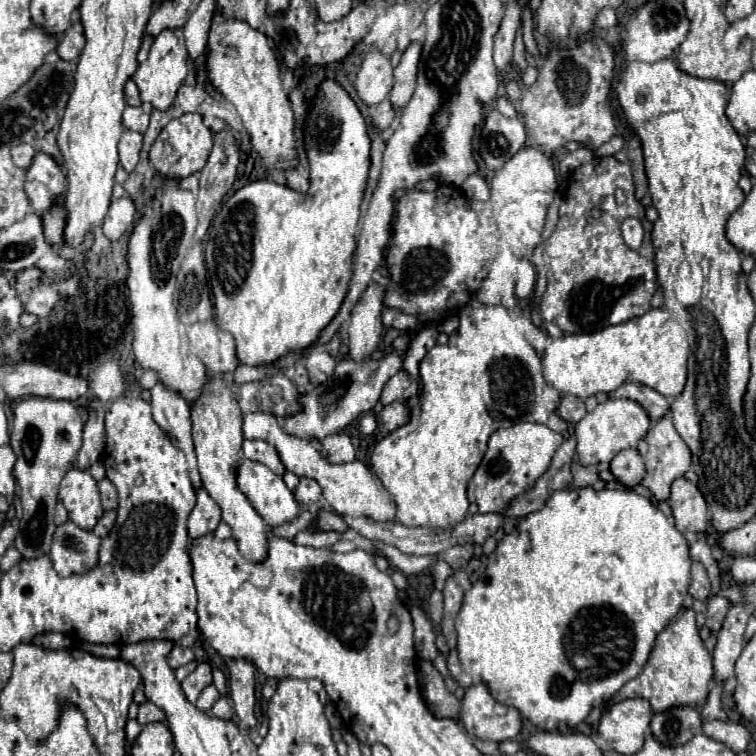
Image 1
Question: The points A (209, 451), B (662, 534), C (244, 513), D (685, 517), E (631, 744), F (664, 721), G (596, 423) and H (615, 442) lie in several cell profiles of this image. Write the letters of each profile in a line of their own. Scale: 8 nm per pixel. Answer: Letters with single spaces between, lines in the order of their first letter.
A C
B
D
E
F
G H

